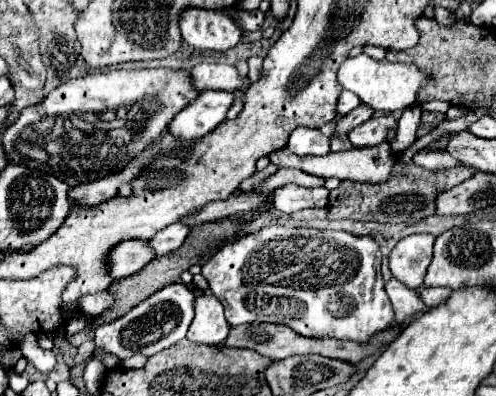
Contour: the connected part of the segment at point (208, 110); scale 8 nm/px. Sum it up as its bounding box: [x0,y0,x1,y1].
[167,90,233,142]

